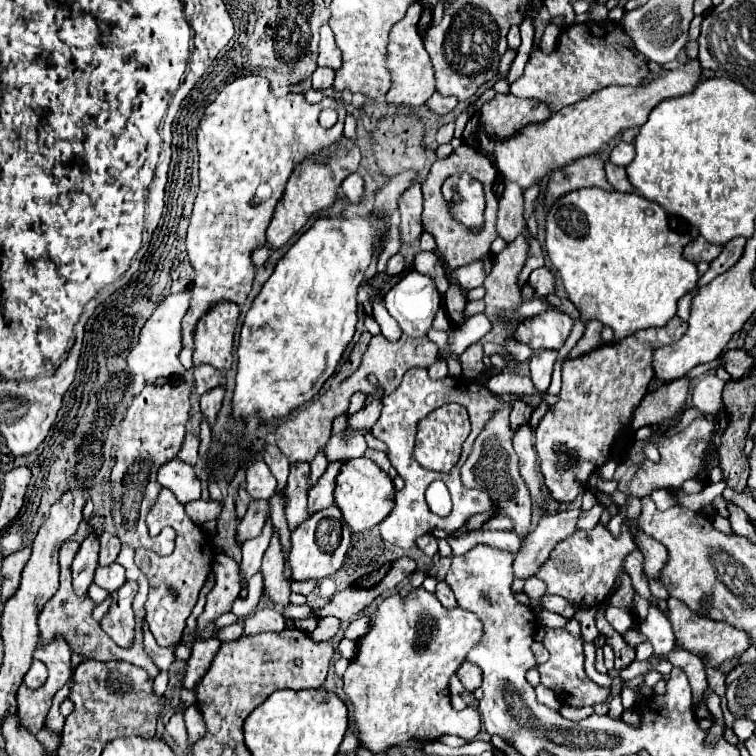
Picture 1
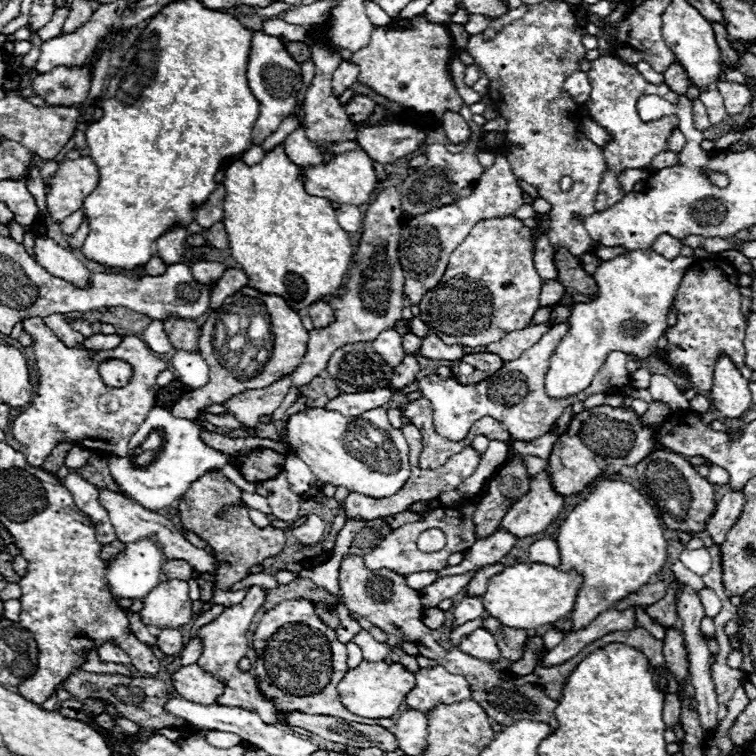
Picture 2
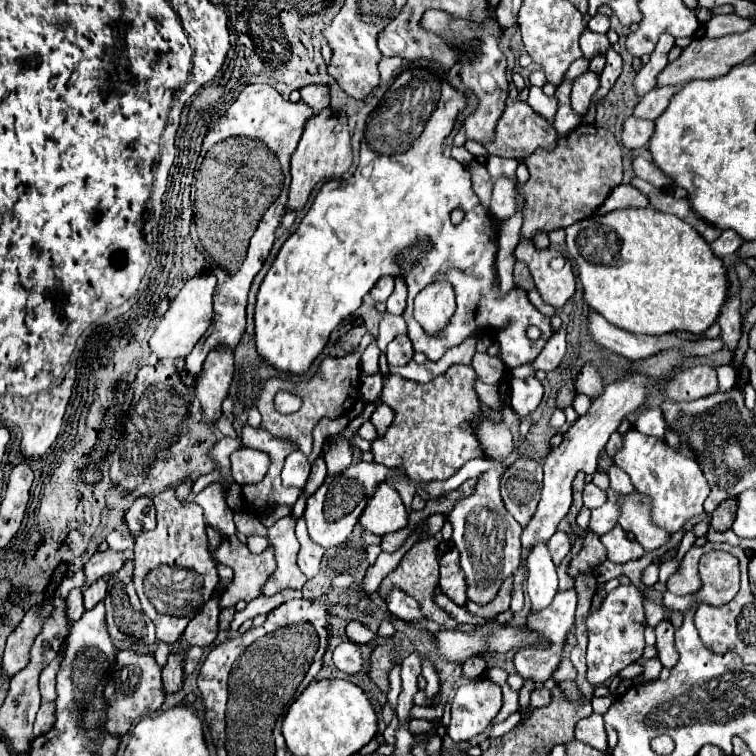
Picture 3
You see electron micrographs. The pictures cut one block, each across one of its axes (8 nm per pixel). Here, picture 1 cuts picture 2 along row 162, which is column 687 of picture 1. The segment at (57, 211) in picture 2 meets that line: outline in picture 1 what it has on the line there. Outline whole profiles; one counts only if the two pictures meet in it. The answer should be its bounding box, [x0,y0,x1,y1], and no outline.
[494,60,702,188]

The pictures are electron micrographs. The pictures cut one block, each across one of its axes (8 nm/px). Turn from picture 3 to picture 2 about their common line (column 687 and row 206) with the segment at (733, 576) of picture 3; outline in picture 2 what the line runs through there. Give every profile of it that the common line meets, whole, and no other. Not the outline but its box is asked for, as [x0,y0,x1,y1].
[586,56,678,212]

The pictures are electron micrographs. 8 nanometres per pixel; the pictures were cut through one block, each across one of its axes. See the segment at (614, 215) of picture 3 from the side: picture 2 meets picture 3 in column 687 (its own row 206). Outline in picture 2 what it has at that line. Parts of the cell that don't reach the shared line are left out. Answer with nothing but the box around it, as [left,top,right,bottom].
[224,146,352,312]

